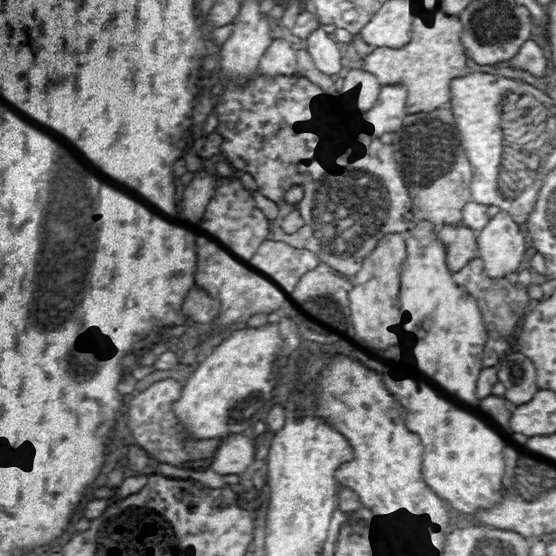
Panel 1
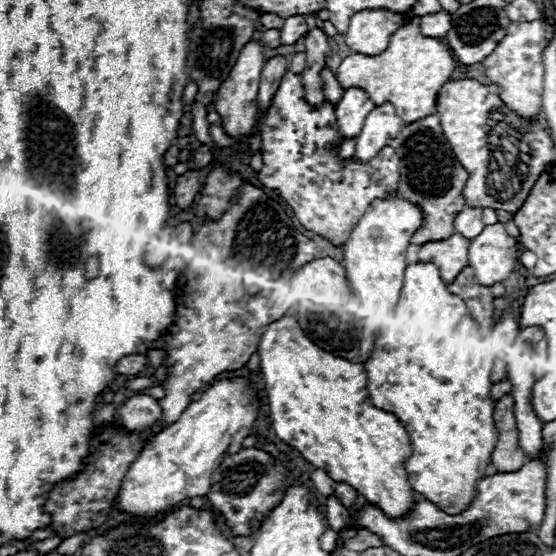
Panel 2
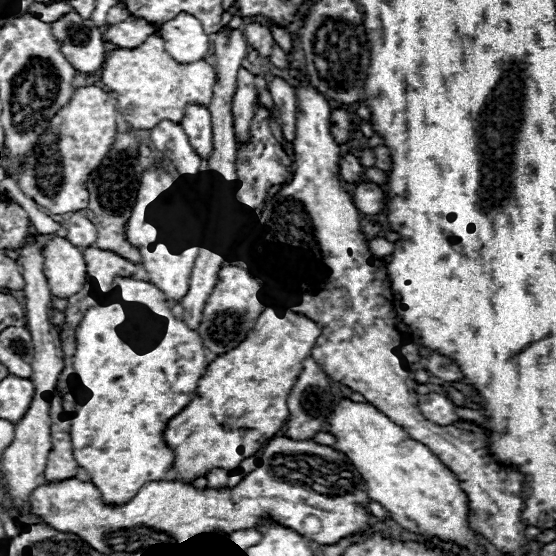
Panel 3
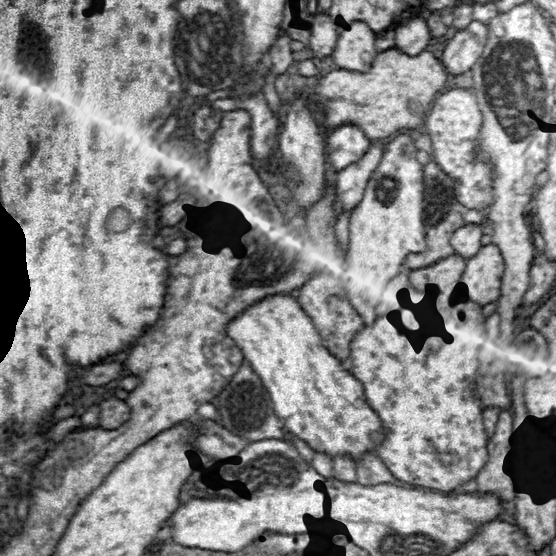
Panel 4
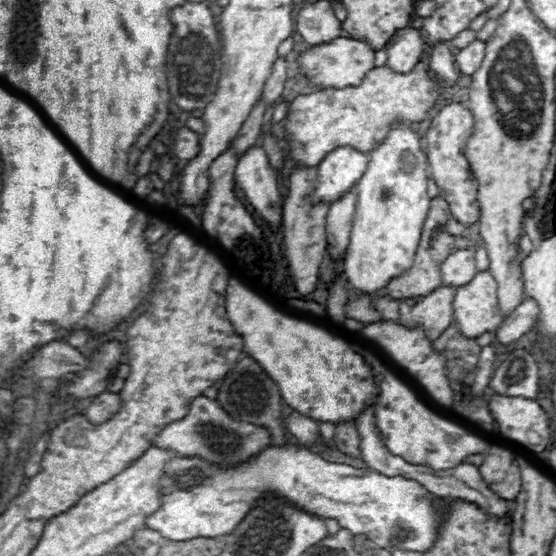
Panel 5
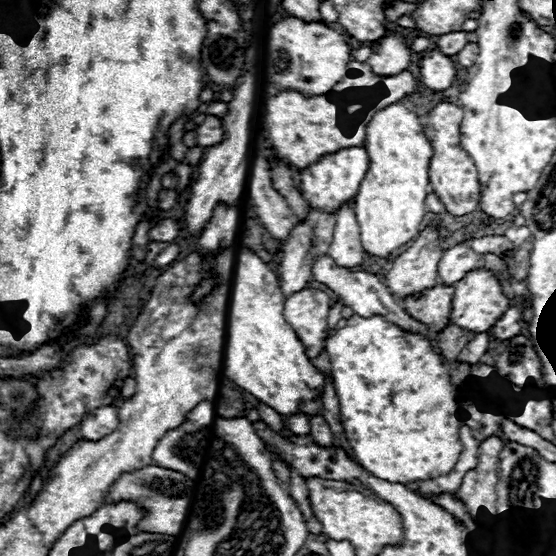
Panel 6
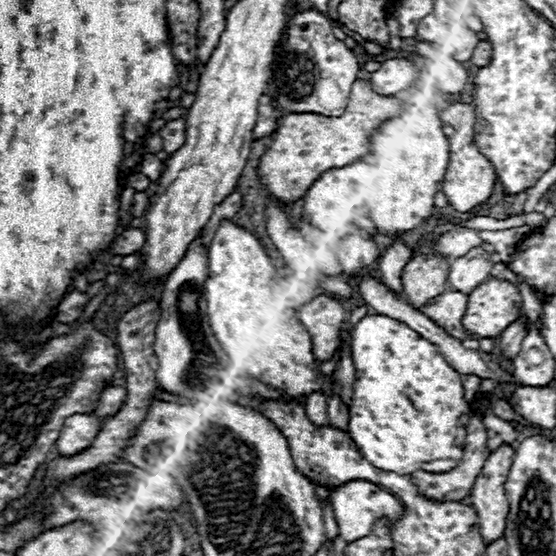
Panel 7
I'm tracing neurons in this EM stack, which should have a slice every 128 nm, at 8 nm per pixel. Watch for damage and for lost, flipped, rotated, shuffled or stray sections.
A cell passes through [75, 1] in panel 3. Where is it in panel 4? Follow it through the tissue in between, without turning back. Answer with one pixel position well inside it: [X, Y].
[463, 16]

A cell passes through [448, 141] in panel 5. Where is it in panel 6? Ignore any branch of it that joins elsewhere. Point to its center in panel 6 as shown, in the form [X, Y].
[454, 176]

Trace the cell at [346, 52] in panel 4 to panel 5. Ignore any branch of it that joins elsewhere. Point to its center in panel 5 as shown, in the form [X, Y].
[344, 63]

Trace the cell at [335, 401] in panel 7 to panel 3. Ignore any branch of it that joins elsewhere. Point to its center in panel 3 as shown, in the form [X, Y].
[216, 479]

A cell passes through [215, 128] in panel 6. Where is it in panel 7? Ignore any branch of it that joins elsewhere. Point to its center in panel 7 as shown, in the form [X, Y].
[175, 134]

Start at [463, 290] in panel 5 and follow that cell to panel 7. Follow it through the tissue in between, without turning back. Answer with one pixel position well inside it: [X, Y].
[495, 305]

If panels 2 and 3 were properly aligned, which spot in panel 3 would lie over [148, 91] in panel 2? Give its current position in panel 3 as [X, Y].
[400, 93]

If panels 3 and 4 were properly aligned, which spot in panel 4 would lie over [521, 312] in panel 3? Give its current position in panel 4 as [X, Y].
[39, 315]

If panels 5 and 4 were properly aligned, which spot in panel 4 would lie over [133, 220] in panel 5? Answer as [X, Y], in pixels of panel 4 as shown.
[125, 239]

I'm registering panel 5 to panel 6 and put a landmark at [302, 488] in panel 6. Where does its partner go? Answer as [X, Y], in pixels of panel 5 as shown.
[321, 480]

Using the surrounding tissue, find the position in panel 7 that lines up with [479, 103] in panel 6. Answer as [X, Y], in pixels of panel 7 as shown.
[492, 98]

